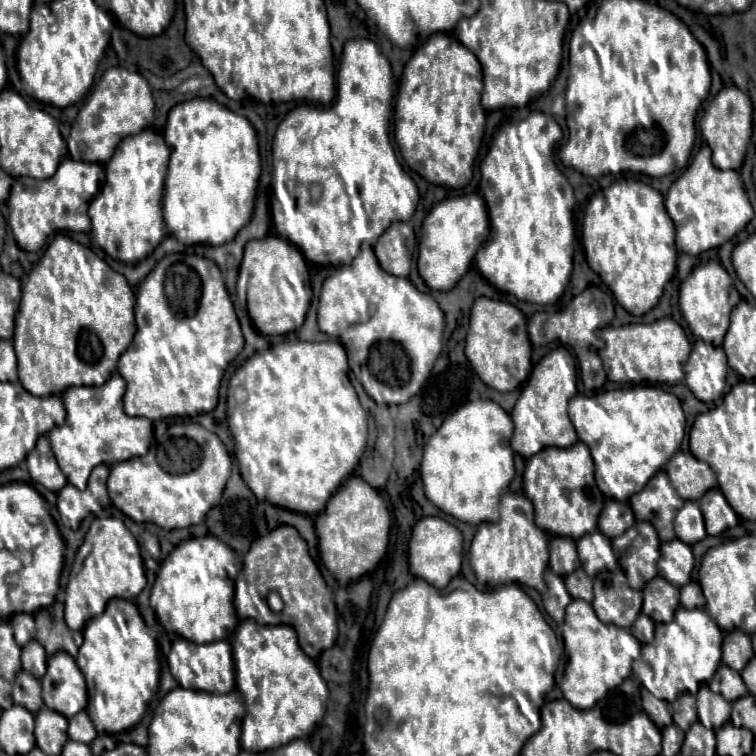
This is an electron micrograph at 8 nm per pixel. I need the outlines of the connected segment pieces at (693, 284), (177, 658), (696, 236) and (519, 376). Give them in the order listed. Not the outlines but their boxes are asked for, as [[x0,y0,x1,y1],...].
[[680,261,740,347],[168,639,236,693],[666,145,754,255],[466,297,530,391]]

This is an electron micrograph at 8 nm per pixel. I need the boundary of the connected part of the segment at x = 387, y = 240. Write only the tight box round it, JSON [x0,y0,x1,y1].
[374,225,410,277]

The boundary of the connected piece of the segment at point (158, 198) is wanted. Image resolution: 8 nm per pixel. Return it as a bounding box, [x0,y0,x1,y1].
[88,129,170,263]

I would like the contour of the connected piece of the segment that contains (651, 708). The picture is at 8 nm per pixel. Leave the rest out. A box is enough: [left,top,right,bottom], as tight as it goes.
[642,689,672,729]

